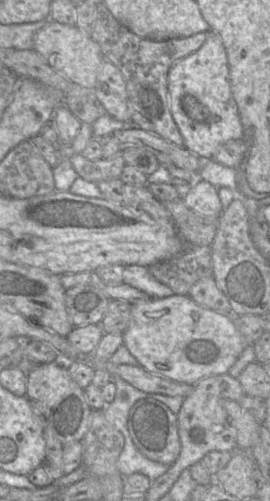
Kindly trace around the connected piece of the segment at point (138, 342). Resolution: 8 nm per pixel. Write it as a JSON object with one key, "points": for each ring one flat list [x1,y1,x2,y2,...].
{"points":[[175,293,133,305,130,322,122,336,123,345,137,359,139,366,189,385,228,373,249,345,232,315,217,313,199,305,188,295]]}

